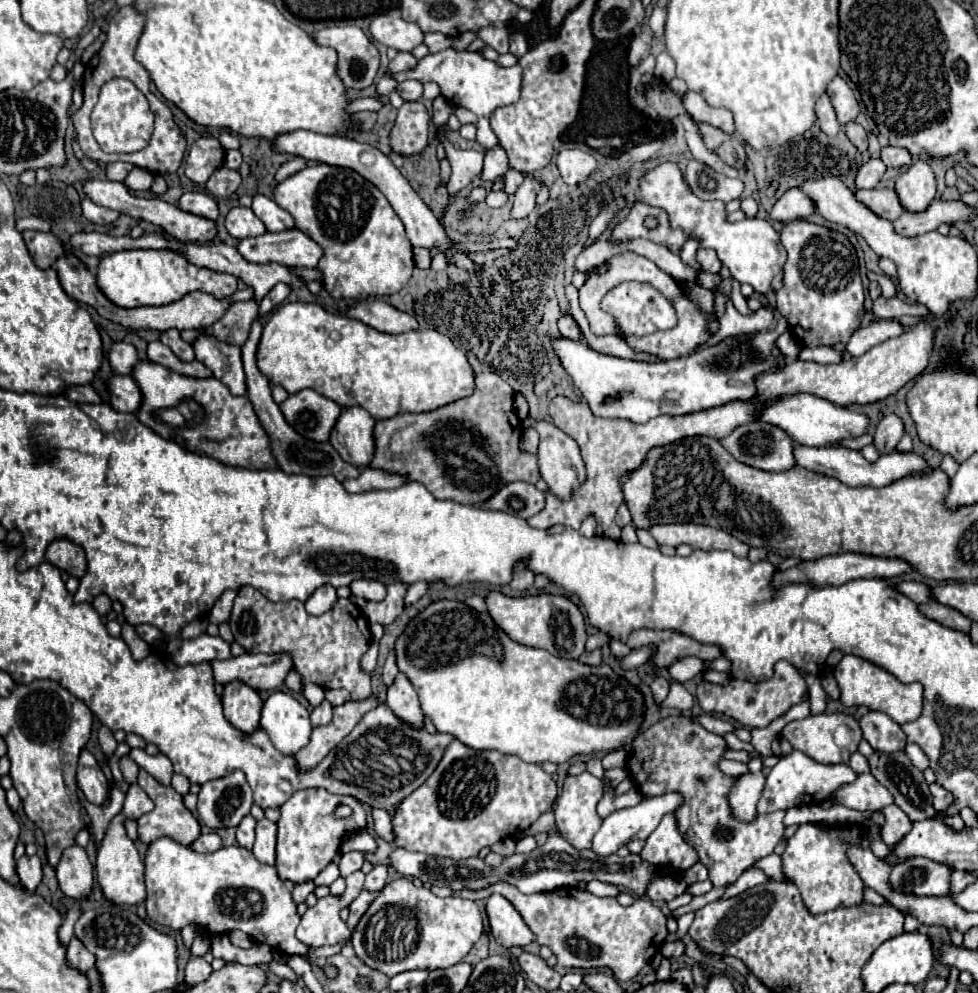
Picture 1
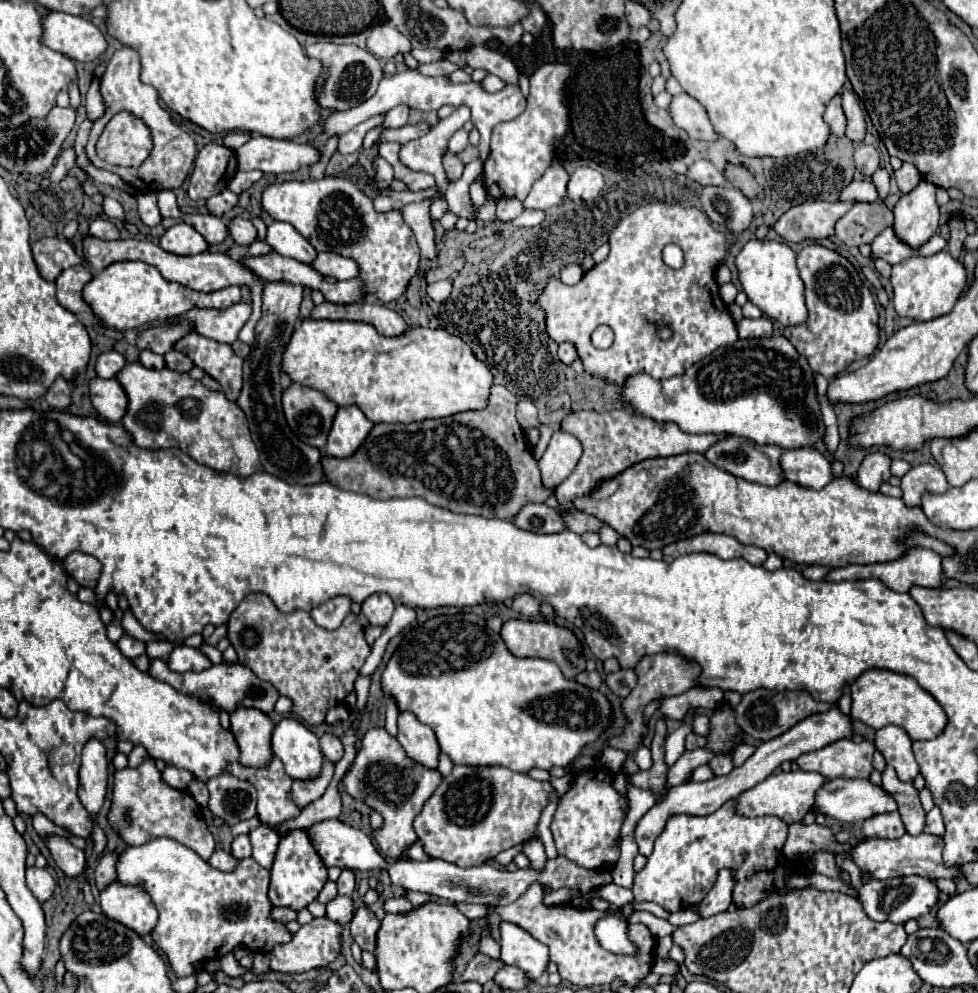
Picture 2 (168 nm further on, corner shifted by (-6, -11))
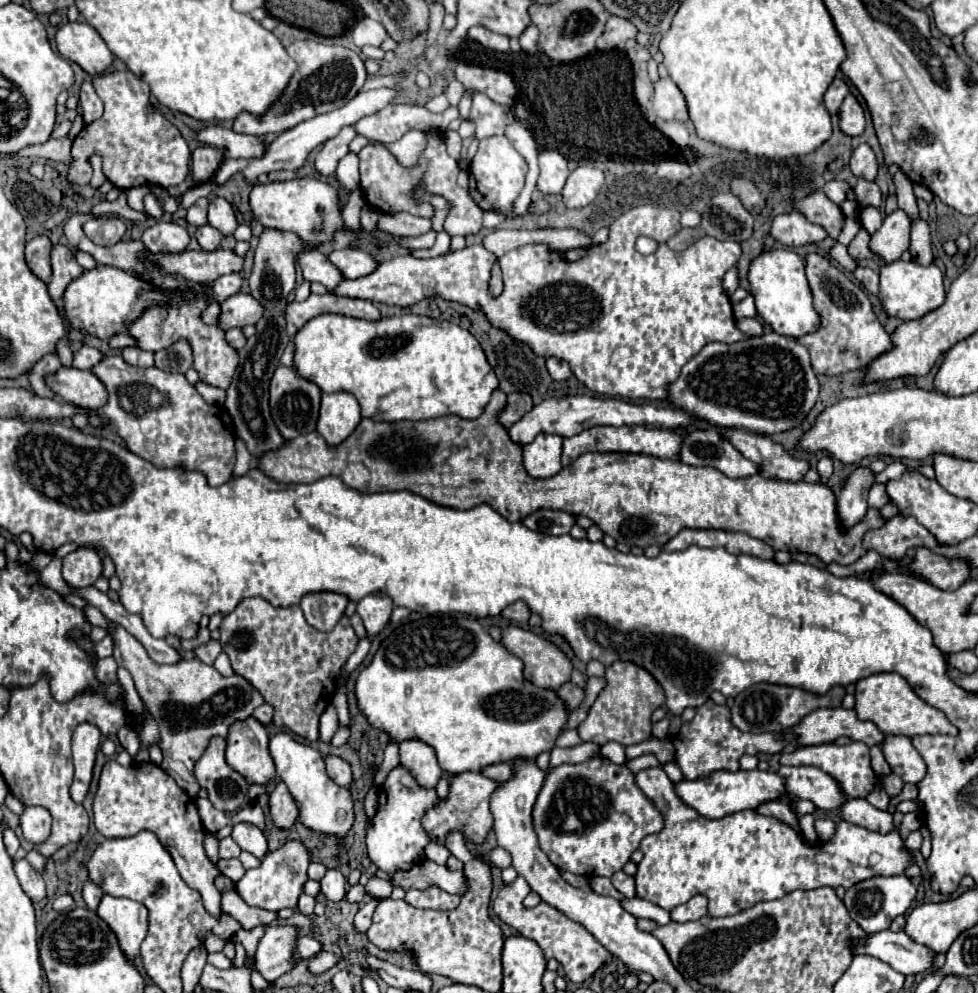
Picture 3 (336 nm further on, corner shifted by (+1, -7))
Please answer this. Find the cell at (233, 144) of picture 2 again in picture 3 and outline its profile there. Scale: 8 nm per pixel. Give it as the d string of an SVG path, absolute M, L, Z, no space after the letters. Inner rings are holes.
M294 41L286 47L286 51L298 63L298 71L292 75L284 95L268 109L268 113L262 119L252 117L250 113L240 113L238 119L234 121L232 131L258 137L286 131L306 119L312 119L314 115L342 107L362 89L364 81L368 79L364 59L360 57L360 53L352 49L338 45L324 45L316 41Z

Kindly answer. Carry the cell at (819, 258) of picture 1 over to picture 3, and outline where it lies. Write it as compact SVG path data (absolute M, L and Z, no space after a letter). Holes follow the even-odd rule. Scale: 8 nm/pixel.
M808 253L804 261L806 277L814 297L814 309L820 315L820 327L814 333L802 335L796 341L808 349L816 373L840 375L846 371L864 369L872 359L876 359L892 347L890 335L878 323L866 291L860 283L850 281L846 273L842 273L838 267L834 267L826 257L818 253Z

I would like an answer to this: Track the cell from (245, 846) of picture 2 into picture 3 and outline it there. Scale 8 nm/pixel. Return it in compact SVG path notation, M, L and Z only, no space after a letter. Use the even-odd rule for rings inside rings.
M226 837L226 839L220 839L220 857L222 859L232 859L232 857L238 857L240 855L240 847L238 843L232 839L232 837Z

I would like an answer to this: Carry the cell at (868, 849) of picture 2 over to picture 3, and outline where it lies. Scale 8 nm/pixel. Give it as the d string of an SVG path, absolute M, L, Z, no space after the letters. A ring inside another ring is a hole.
M662 765L642 769L634 779L664 817L664 829L656 835L646 835L640 843L644 859L638 863L634 875L636 897L666 911L702 893L708 897L710 915L726 917L758 901L780 899L794 889L818 889L824 885L834 889L844 885L850 889L858 881L876 875L902 875L914 865L914 857L900 837L902 813L894 813L894 829L886 835L840 821L832 841L812 845L792 827L752 809L722 819L704 819L676 795L674 783L668 779ZM872 853L880 855L878 863L870 861Z

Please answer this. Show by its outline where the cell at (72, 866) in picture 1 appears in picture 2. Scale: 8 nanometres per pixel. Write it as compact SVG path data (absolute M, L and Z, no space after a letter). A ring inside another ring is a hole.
M47 835L47 837L43 837L43 843L49 849L51 857L55 859L57 867L67 877L77 877L83 871L83 867L85 867L85 855L67 837Z

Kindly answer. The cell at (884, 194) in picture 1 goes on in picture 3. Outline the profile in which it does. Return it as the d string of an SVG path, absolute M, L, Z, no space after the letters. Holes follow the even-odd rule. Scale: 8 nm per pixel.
M816 191L816 193L808 195L806 199L798 201L796 209L802 211L812 223L824 227L832 239L838 239L838 235L844 227L844 213L822 191Z

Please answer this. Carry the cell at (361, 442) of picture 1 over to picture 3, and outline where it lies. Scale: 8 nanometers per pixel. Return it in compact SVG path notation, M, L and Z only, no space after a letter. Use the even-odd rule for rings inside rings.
M322 393L318 433L328 445L342 443L360 423L360 405L352 393Z

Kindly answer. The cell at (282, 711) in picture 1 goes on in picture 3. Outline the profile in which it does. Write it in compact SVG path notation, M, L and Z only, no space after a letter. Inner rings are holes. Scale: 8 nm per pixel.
M278 731L270 739L270 755L276 761L276 775L288 785L292 797L296 799L300 807L300 821L318 833L344 837L354 821L352 799L344 787L336 785L326 775L326 765L324 765L320 751L308 743L296 741L286 731Z

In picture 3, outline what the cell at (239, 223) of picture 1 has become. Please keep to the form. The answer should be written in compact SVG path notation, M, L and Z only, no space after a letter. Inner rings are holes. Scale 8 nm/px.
M222 197L210 201L210 207L208 207L208 223L212 227L216 227L222 235L232 235L236 231L236 227L238 227L236 215L234 215L230 203L226 199L222 199Z

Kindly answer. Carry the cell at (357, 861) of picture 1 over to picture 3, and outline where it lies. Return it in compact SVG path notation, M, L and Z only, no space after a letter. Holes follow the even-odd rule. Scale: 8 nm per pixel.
M330 869L320 881L320 885L322 885L322 893L330 901L340 901L346 895L346 877L338 869Z

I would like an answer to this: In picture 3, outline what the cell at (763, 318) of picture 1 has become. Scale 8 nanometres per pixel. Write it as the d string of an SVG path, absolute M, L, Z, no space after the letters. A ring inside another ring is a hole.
M738 319L736 325L738 325L738 329L740 329L744 335L750 335L750 337L762 335L762 331L764 331L758 319Z

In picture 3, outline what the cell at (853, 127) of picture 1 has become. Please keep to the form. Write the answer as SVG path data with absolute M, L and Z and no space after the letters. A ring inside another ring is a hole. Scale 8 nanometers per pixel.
M858 145L854 151L852 151L852 157L850 157L850 169L856 177L864 177L864 179L874 179L876 173L878 173L878 163L876 163L876 155L874 151L868 147L868 145Z

